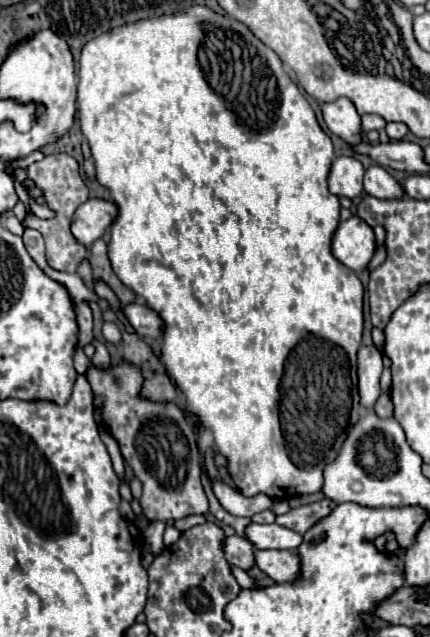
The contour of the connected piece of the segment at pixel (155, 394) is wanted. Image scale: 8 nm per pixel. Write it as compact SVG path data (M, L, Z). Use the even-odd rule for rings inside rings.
M162 369L162 373L156 373L156 375L148 377L144 381L144 387L140 389L140 397L148 399L148 401L166 403L166 401L174 401L174 395L176 395L176 389L174 389L174 385L168 379L164 369Z

